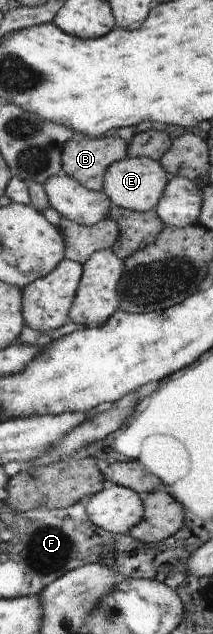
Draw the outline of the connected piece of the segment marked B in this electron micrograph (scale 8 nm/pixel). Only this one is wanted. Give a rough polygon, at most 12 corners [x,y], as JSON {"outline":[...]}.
{"outline":[[110,133],[65,143],[62,173],[102,191],[106,170],[128,158]]}

